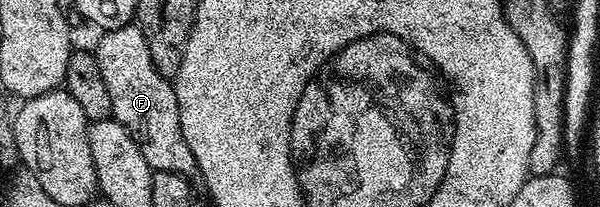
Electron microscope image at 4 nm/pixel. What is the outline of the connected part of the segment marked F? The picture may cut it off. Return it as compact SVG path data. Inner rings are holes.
M136 25L109 29L102 35L105 36L95 46L95 54L107 93L111 93L112 118L118 119L129 130L147 165L154 171L196 176L197 162L179 125L179 101L175 97L175 89L172 82L164 79L159 69L155 69L151 49L147 49L147 37L143 37Z

